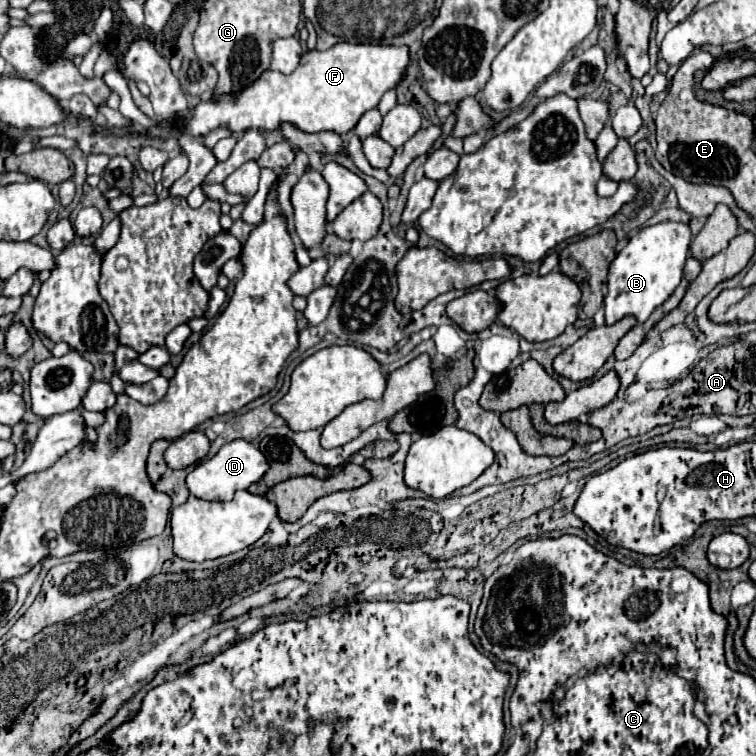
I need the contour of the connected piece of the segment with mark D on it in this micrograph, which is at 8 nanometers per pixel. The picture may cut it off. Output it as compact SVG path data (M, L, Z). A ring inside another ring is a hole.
M235 440L229 442L225 446L221 446L221 450L211 458L205 460L201 464L197 464L189 474L187 474L187 488L193 496L201 498L201 500L231 500L235 496L235 492L239 490L247 490L253 482L261 480L261 476L269 470L267 458L261 454L259 448L255 448L251 442L245 440Z

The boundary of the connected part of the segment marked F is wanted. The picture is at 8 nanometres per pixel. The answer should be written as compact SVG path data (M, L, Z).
M339 42L325 52L307 52L297 70L289 76L267 70L239 94L225 94L217 102L213 98L199 102L191 112L191 118L183 122L183 128L191 136L205 136L223 124L227 124L231 132L243 132L249 128L261 128L261 132L267 132L279 128L283 122L291 122L303 132L331 130L347 134L355 128L363 112L377 108L381 96L403 82L407 66L407 46Z

